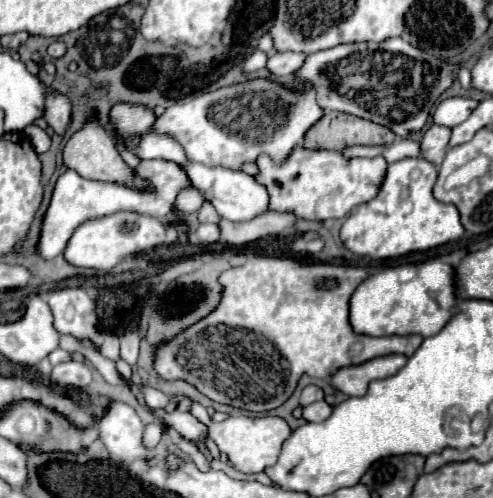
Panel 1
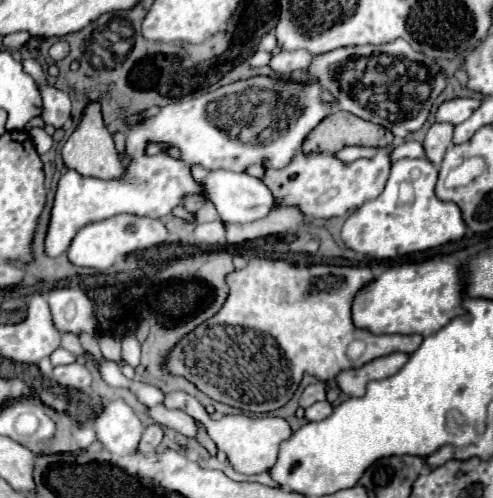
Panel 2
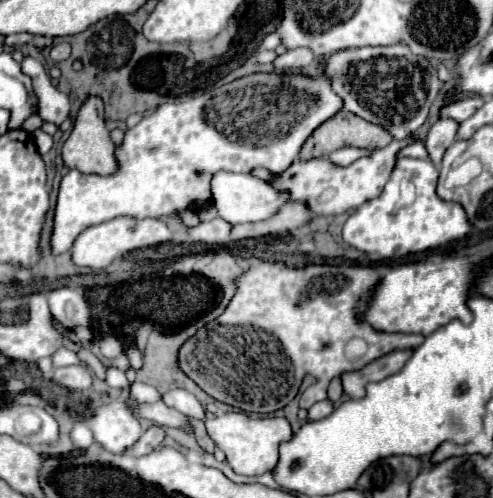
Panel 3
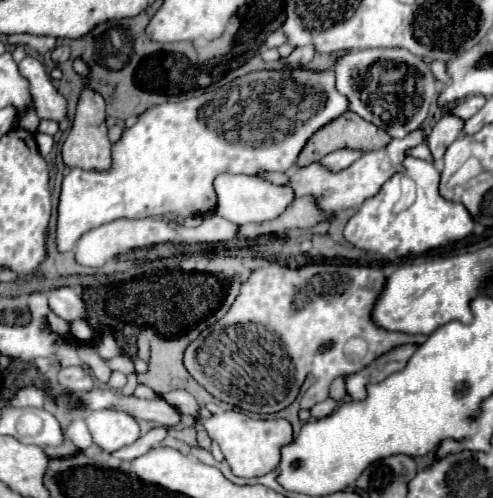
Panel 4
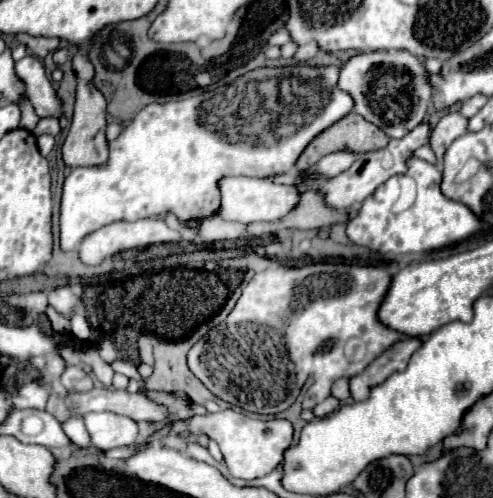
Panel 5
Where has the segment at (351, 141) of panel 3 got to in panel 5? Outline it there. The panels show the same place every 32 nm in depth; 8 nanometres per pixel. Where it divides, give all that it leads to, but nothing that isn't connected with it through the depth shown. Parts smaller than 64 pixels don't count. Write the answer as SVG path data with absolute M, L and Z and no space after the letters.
M350 112L348 116L344 116L344 120L338 120L332 128L324 130L320 136L316 136L316 140L312 140L312 144L308 144L308 148L302 152L302 156L296 162L296 170L306 172L322 156L344 148L354 154L380 150L382 148L380 136L382 136L382 146L388 144L390 138L380 128L366 122L360 114Z

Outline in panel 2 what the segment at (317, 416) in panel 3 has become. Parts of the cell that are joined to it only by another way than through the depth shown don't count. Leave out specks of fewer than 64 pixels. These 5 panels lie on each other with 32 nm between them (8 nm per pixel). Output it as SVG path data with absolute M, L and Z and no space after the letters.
M316 402L316 404L312 404L310 408L306 408L306 420L324 420L324 418L328 418L330 414L332 414L332 410L334 410L334 406L330 404L330 402Z

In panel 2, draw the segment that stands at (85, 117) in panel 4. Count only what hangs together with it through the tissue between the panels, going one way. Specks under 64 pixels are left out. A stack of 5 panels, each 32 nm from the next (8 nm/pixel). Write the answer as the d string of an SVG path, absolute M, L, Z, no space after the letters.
M90 102L86 106L86 110L82 112L82 118L80 118L76 130L72 132L72 136L68 138L68 142L62 148L62 158L68 168L80 172L82 176L116 178L116 176L120 176L120 172L124 172L124 164L114 148L112 134L108 132L108 128L102 122L102 108L98 102Z

